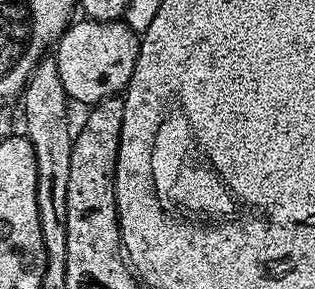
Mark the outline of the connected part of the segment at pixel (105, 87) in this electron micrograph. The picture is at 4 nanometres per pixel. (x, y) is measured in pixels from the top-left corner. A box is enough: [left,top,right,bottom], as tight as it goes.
[53,20,140,107]

